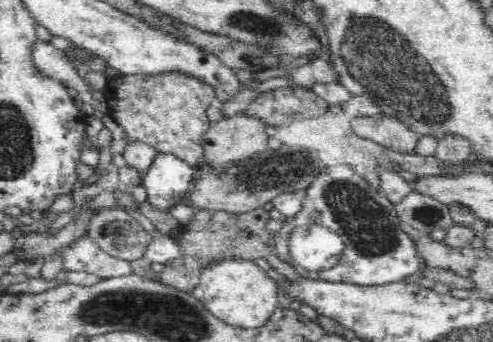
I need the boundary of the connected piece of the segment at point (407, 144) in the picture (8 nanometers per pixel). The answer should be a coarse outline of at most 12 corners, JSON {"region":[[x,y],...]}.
{"region":[[387,115],[352,117],[361,138],[403,154],[423,136]]}

